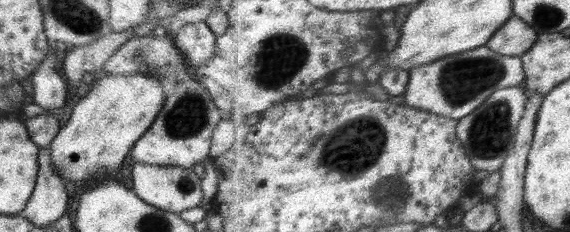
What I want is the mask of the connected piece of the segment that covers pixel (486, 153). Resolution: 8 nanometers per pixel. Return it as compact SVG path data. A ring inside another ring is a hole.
M524 85L511 86L495 92L473 114L460 119L459 138L477 169L488 170L491 173L502 170L505 161L515 150L518 130L529 101L530 95Z

